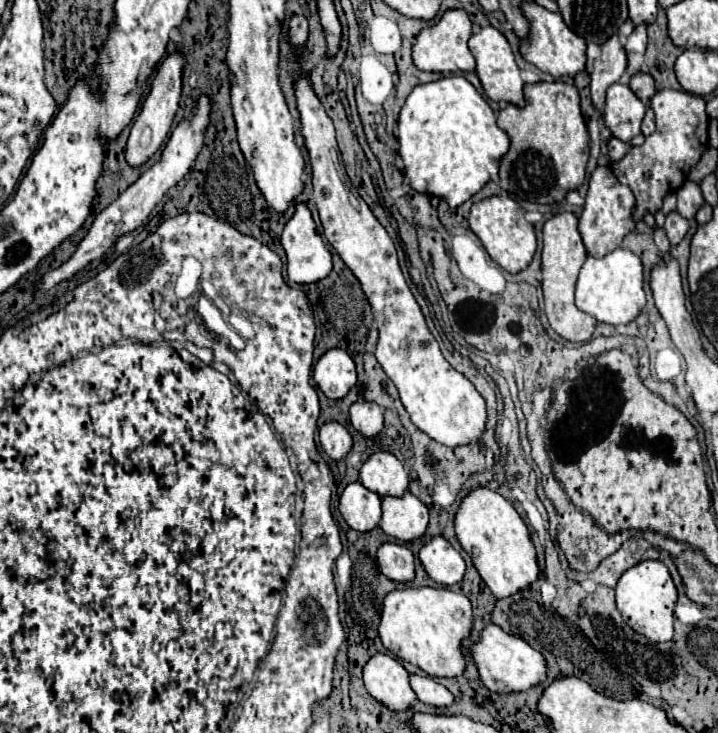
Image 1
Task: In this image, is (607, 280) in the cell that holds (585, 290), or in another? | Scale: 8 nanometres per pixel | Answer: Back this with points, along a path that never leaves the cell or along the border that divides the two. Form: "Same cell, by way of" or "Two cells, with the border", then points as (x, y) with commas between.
Same cell, by way of (594, 283)

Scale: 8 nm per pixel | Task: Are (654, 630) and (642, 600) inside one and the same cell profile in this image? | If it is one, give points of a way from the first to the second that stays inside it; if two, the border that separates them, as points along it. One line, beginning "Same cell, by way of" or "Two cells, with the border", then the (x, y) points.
Same cell, by way of (646, 615)

